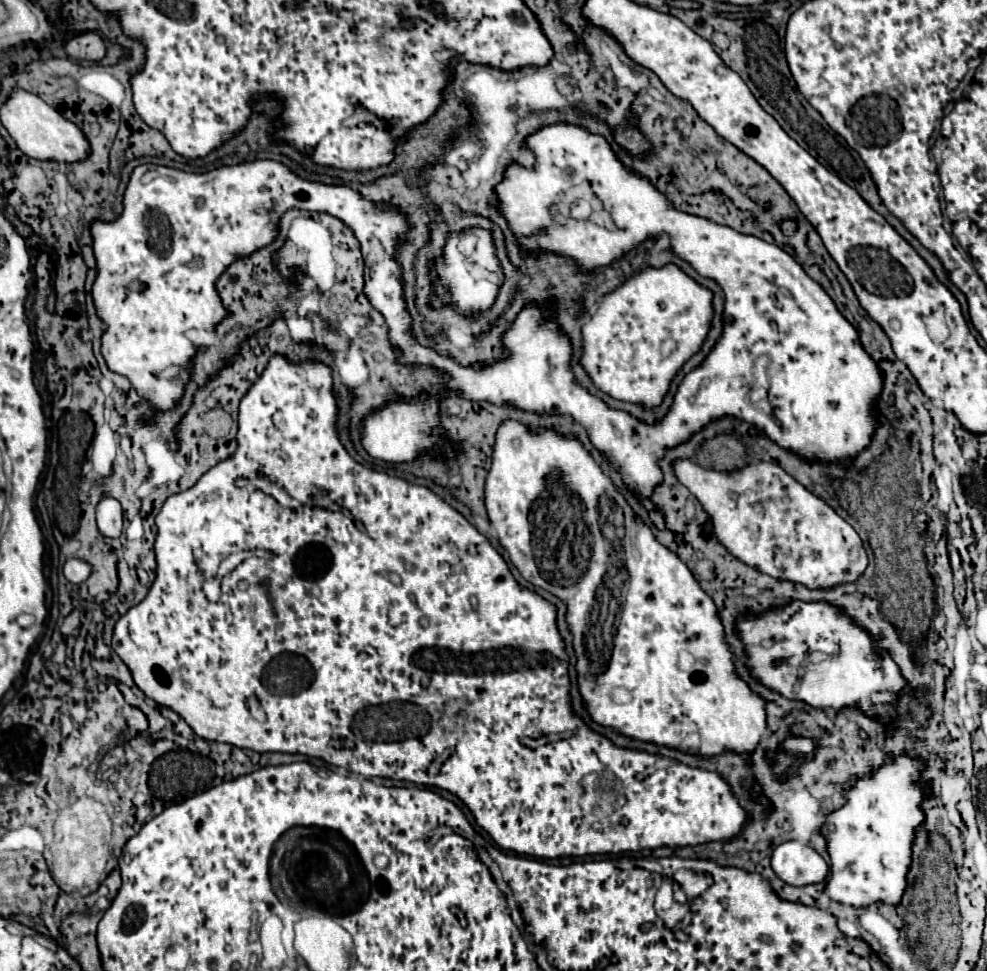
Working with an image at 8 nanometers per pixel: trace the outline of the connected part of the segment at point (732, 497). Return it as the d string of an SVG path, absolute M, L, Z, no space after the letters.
M676 458L672 462L672 468L678 482L686 486L710 514L720 544L726 546L744 564L772 578L798 582L808 590L832 590L836 586L856 582L864 574L868 566L868 554L858 532L844 518L840 518L822 498L812 494L780 466L770 462L758 462L730 476L724 472L704 470L688 458Z

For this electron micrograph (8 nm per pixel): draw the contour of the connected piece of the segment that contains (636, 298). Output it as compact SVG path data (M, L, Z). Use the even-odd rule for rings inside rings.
M674 264L660 270L642 270L614 292L606 294L598 310L582 326L582 366L592 382L608 396L656 406L668 392L668 384L676 370L700 350L712 318L710 302L712 292L698 286ZM666 338L676 338L678 348L664 358L660 356L660 344Z

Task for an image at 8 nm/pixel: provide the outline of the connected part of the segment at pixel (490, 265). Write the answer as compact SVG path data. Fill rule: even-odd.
M470 230L466 234L452 234L446 244L446 254L438 262L432 264L438 284L434 294L434 306L454 304L462 314L474 314L478 310L490 308L498 294L498 286L502 284L500 264L494 254L494 246L490 242L488 230ZM474 298L484 298L484 302L474 302Z

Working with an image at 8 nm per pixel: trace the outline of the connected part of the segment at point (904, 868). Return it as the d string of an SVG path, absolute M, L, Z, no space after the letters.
M898 756L892 764L880 766L870 778L856 780L850 790L844 790L844 808L830 814L824 828L830 852L830 880L826 888L834 900L852 906L900 902L910 868L914 830L924 822L920 802L926 786L918 780L920 770L922 762Z

